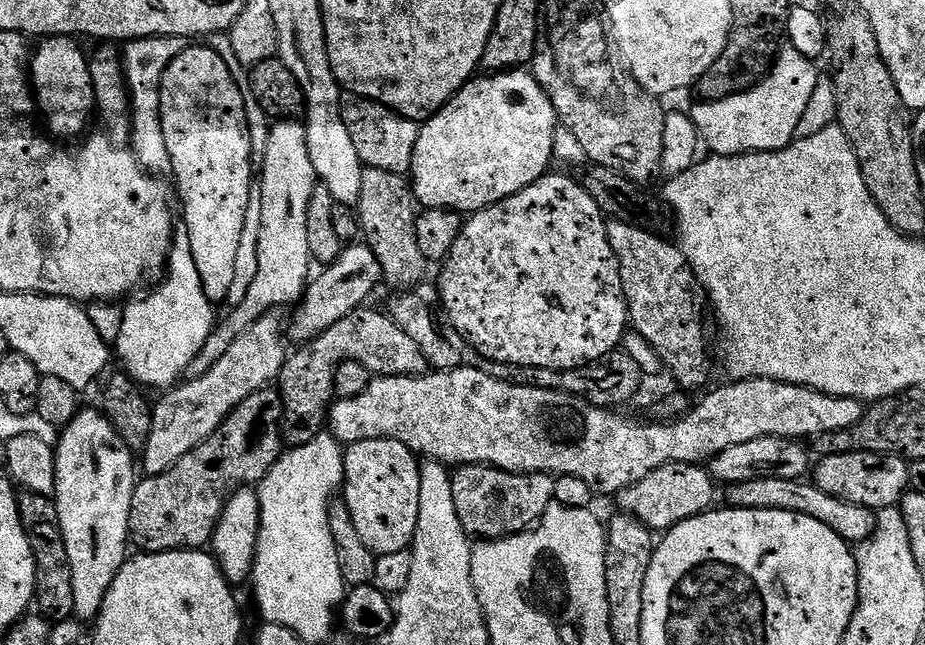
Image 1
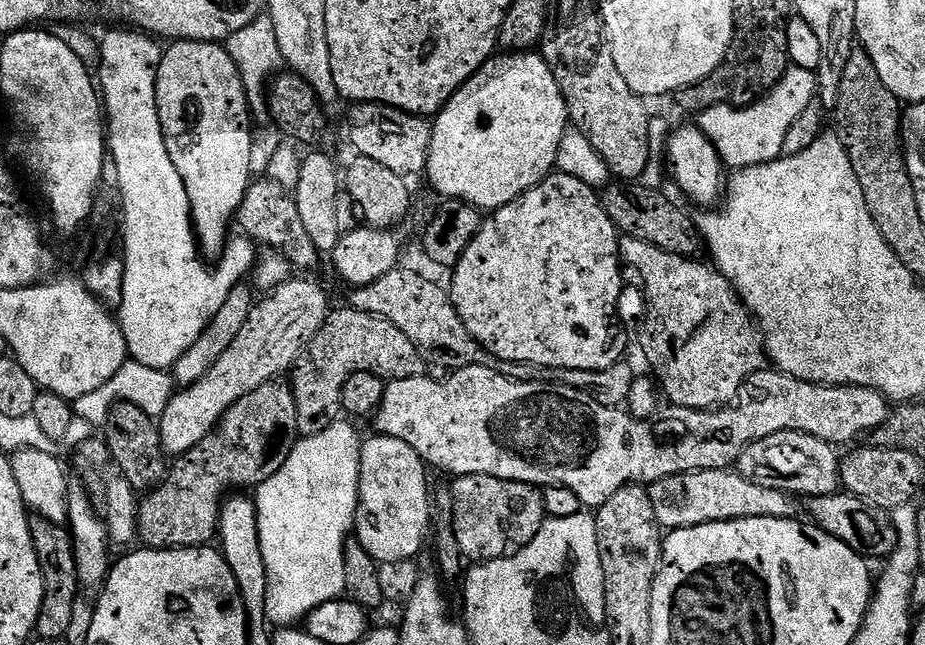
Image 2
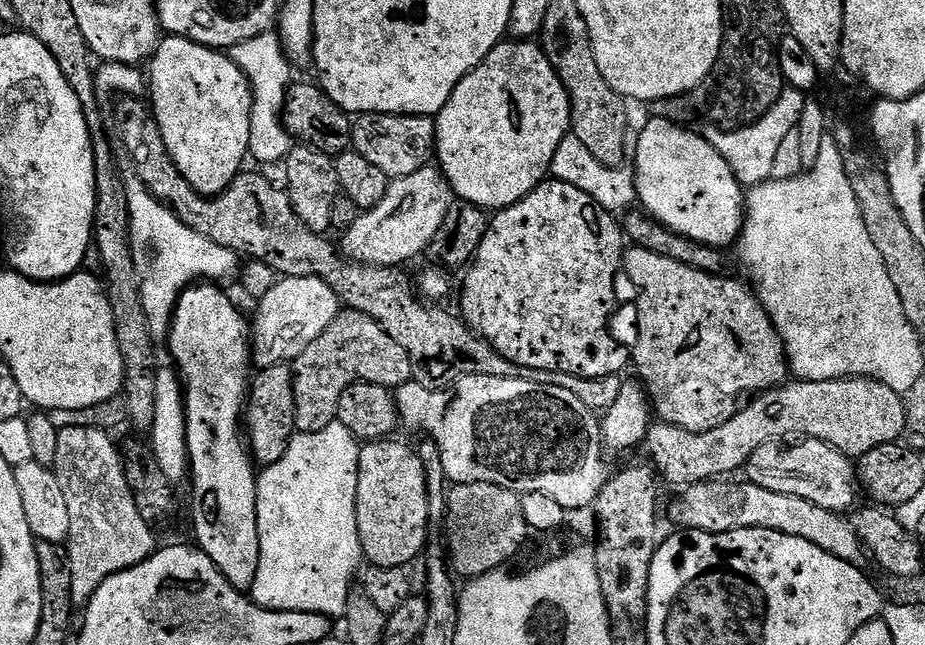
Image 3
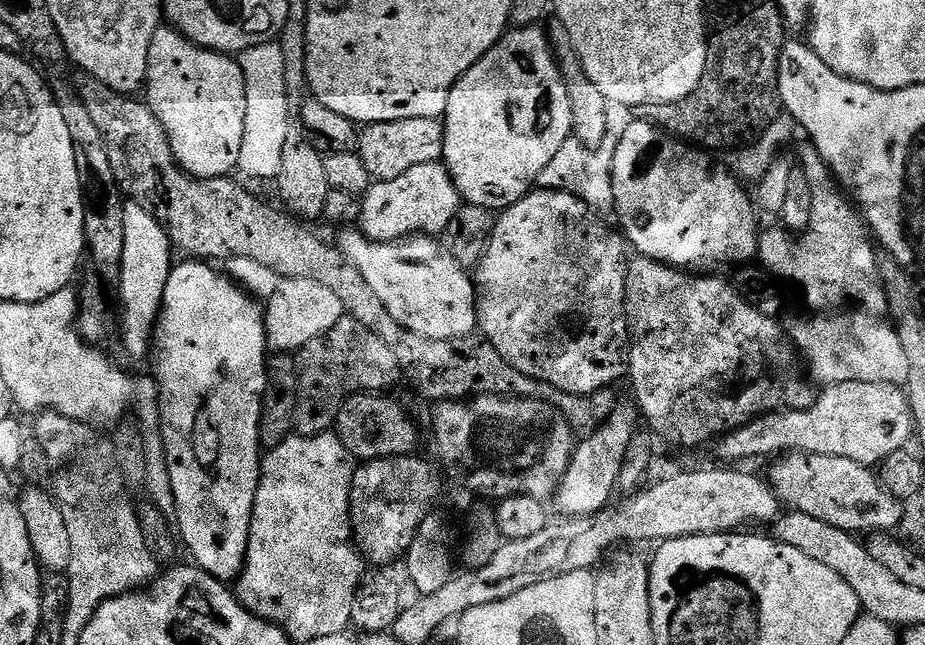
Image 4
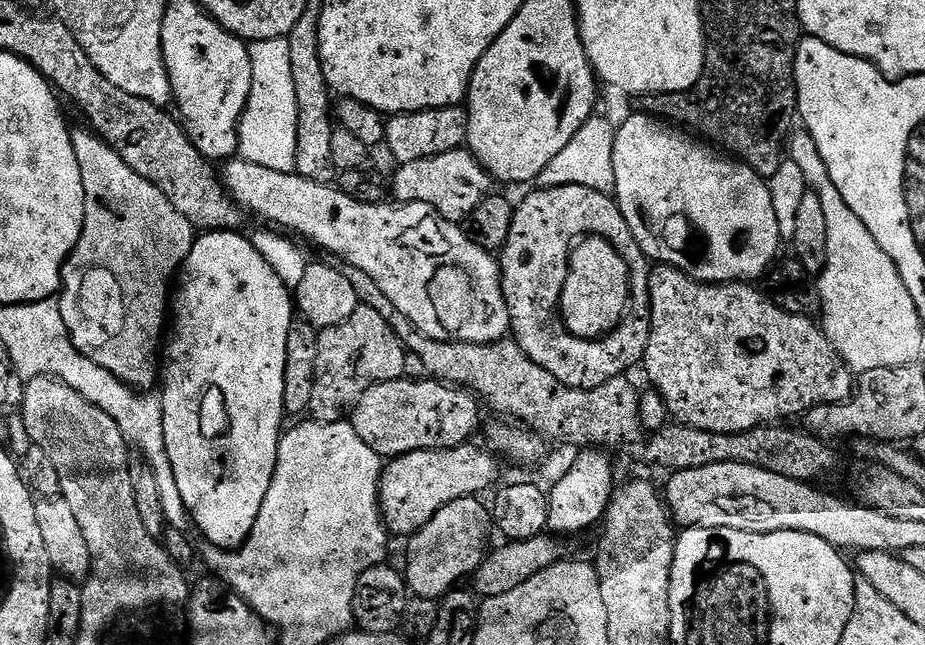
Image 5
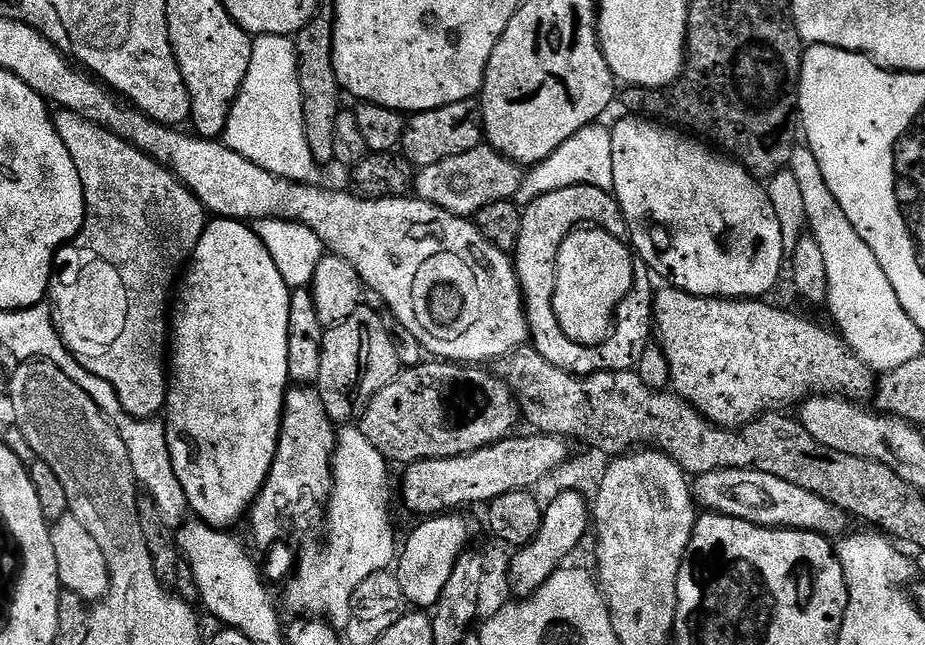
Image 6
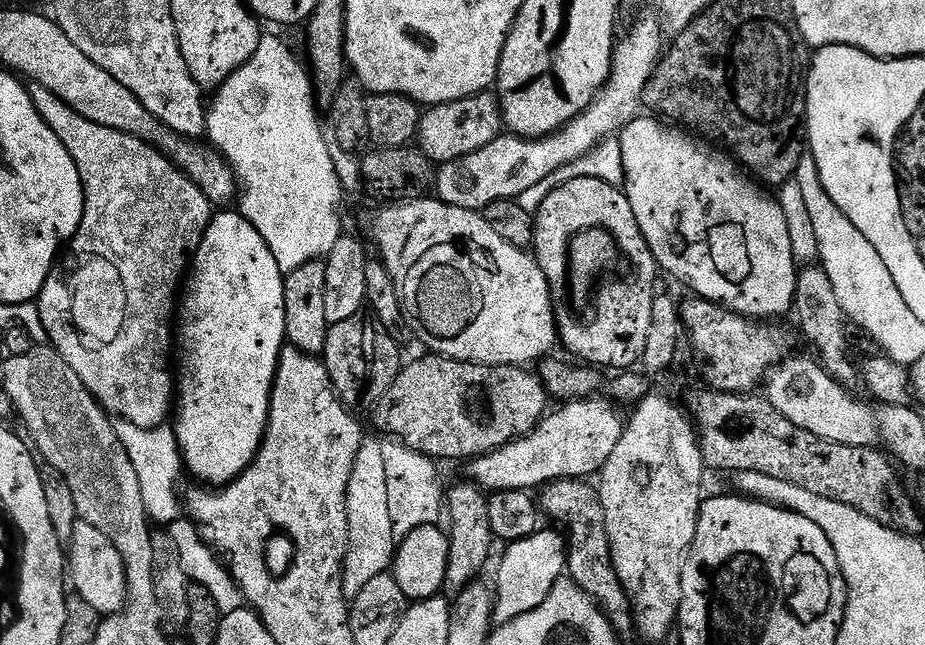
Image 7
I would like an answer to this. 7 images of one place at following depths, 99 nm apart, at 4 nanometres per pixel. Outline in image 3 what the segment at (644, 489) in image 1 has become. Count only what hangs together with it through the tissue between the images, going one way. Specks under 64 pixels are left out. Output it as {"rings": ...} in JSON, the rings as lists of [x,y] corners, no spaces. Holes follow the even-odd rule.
{"rings":[[[723,479],[706,480],[703,484],[690,484],[668,508],[668,516],[680,530],[689,532],[733,532],[739,528],[769,528],[794,538],[804,538],[826,554],[859,565],[862,545],[856,537],[856,529],[841,513],[822,510],[806,498],[794,498],[790,494],[774,494],[757,484],[724,484]]]}

